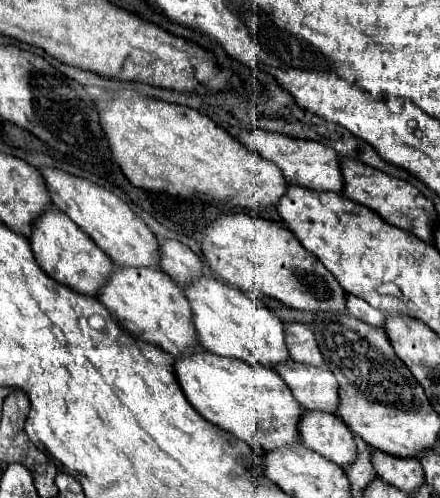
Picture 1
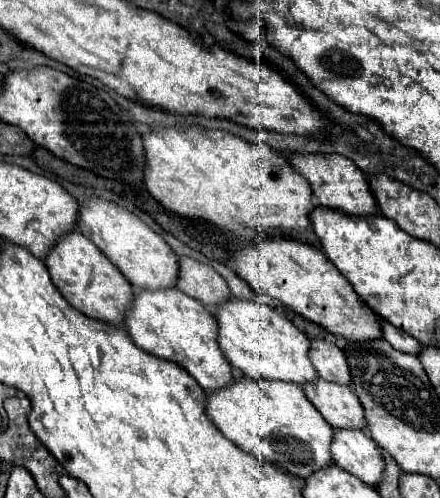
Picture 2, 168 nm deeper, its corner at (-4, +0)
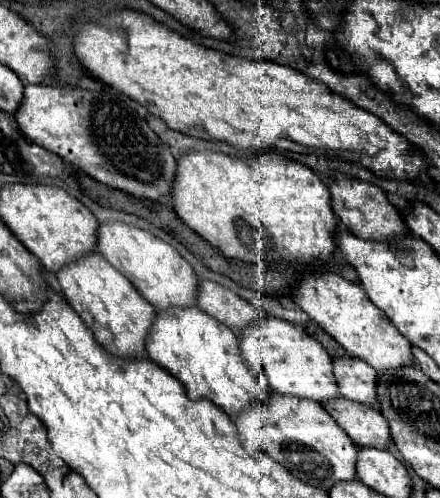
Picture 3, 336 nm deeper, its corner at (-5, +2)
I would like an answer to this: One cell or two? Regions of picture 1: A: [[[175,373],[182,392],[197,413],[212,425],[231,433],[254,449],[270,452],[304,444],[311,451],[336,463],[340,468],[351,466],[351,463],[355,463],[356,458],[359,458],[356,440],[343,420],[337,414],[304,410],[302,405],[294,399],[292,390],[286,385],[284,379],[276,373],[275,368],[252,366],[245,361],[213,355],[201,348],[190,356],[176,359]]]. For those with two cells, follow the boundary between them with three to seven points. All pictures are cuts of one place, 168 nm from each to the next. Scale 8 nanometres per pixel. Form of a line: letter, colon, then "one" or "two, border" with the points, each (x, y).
A: two, border (305, 410), (298, 424), (301, 443)

